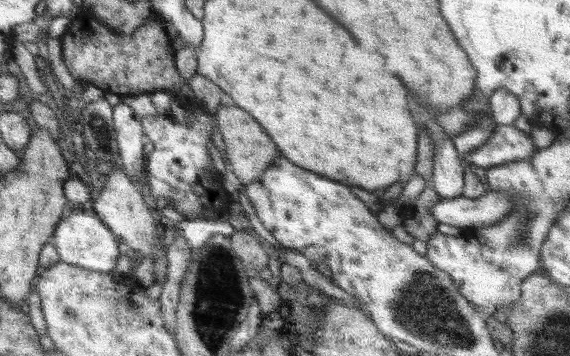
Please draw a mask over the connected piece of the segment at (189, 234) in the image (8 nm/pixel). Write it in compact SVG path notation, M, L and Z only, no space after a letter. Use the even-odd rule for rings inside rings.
M195 218L193 221L185 220L174 223L175 229L181 236L190 239L192 247L204 246L213 234L224 234L230 236L236 232L236 223L234 221L216 221L213 219Z

